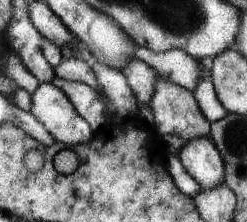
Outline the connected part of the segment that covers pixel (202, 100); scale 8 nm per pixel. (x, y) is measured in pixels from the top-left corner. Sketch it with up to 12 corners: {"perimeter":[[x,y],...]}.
{"perimeter":[[201,58],[191,94],[201,116],[209,124],[227,112],[211,84],[209,62]]}

